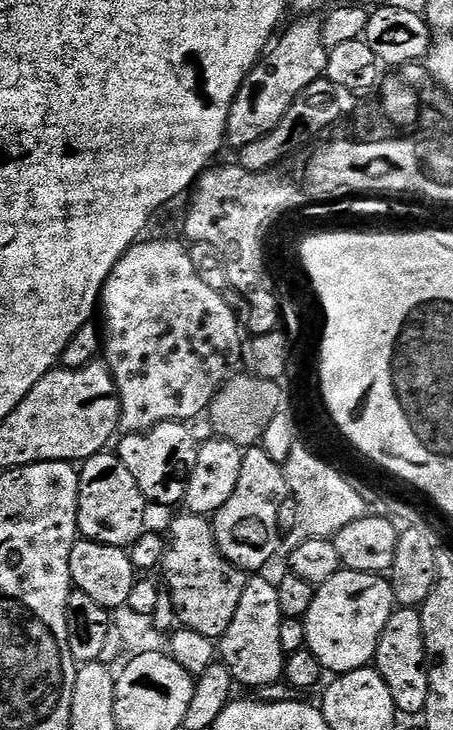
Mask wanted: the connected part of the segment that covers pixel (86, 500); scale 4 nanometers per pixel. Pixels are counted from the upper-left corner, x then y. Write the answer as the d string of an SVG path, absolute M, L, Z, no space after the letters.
M108 450L99 452L94 458L83 461L79 469L80 489L76 526L79 535L85 540L128 550L146 531L146 501L142 490L138 490L138 482L134 482L134 477L130 470L126 470L119 455L112 453L111 456L110 453Z

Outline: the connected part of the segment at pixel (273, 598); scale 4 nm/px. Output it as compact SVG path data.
M264 574L249 579L242 590L242 602L234 610L234 622L218 641L218 656L230 670L237 685L245 684L251 690L268 687L282 680L286 653L280 641L280 623L283 622L282 606L278 606L278 590L275 583Z

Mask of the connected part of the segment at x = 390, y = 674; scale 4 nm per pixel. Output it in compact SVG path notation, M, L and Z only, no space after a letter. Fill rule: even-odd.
M397 607L393 610L386 622L386 630L376 647L374 666L380 671L382 678L386 678L386 686L390 686L390 695L394 698L397 712L423 713L426 694L430 694L428 681L430 661L424 645L422 618L417 609Z

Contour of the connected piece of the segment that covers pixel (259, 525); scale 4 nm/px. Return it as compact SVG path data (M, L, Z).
M262 446L247 449L242 458L242 474L238 474L238 487L234 494L230 494L230 502L226 502L226 506L222 506L210 520L216 549L245 574L264 570L272 559L277 559L280 551L280 507L289 496L281 464L274 462Z

